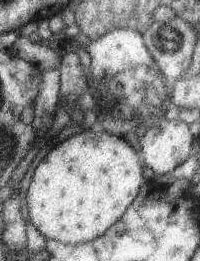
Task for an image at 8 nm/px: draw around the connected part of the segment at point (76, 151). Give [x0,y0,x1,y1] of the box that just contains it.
[27,131,143,245]

